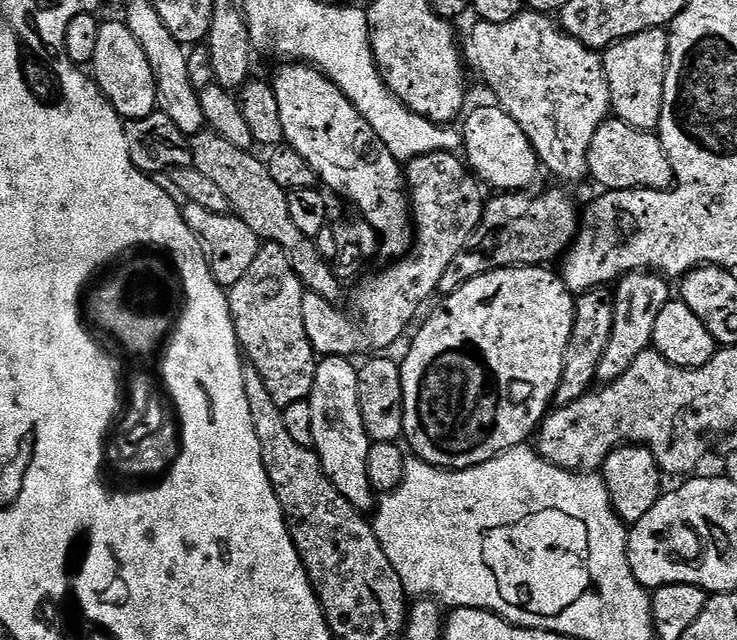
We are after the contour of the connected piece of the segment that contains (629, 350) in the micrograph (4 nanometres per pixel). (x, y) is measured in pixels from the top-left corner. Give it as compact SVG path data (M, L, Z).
M651 270L629 272L620 277L614 288L614 330L610 334L606 354L598 366L597 381L618 379L630 370L630 366L634 366L634 358L638 358L638 354L652 348L654 322L658 322L658 314L662 314L670 299L667 283L669 281L663 275Z

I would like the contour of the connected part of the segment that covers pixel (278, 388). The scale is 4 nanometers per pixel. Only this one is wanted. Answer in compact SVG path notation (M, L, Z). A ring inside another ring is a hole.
M261 243L258 258L254 258L246 278L227 289L228 305L234 322L240 351L262 374L270 398L282 409L290 402L307 400L312 395L318 357L306 338L306 322L302 322L302 302L305 286L282 246Z

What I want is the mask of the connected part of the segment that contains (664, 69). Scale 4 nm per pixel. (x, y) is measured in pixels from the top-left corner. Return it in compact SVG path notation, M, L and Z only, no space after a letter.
M648 28L645 32L619 40L603 53L602 59L615 119L643 132L659 129L664 79L668 73L668 32L664 28Z

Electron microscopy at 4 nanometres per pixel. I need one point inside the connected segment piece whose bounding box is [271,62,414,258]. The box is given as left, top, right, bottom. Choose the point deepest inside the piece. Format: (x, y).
(318, 120)

